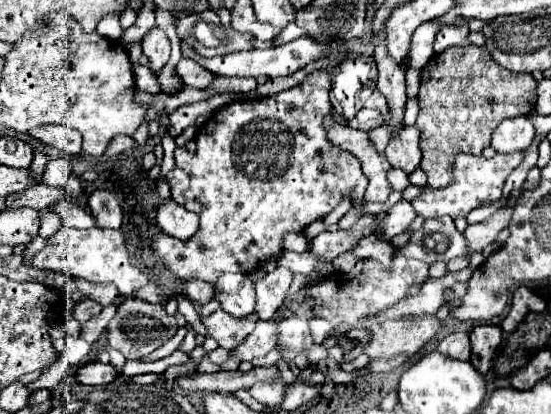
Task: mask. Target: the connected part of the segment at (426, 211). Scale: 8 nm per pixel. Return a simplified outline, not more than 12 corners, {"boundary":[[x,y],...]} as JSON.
{"boundary":[[523,152],[459,154],[449,186],[411,200],[417,216],[467,216],[501,200]]}

